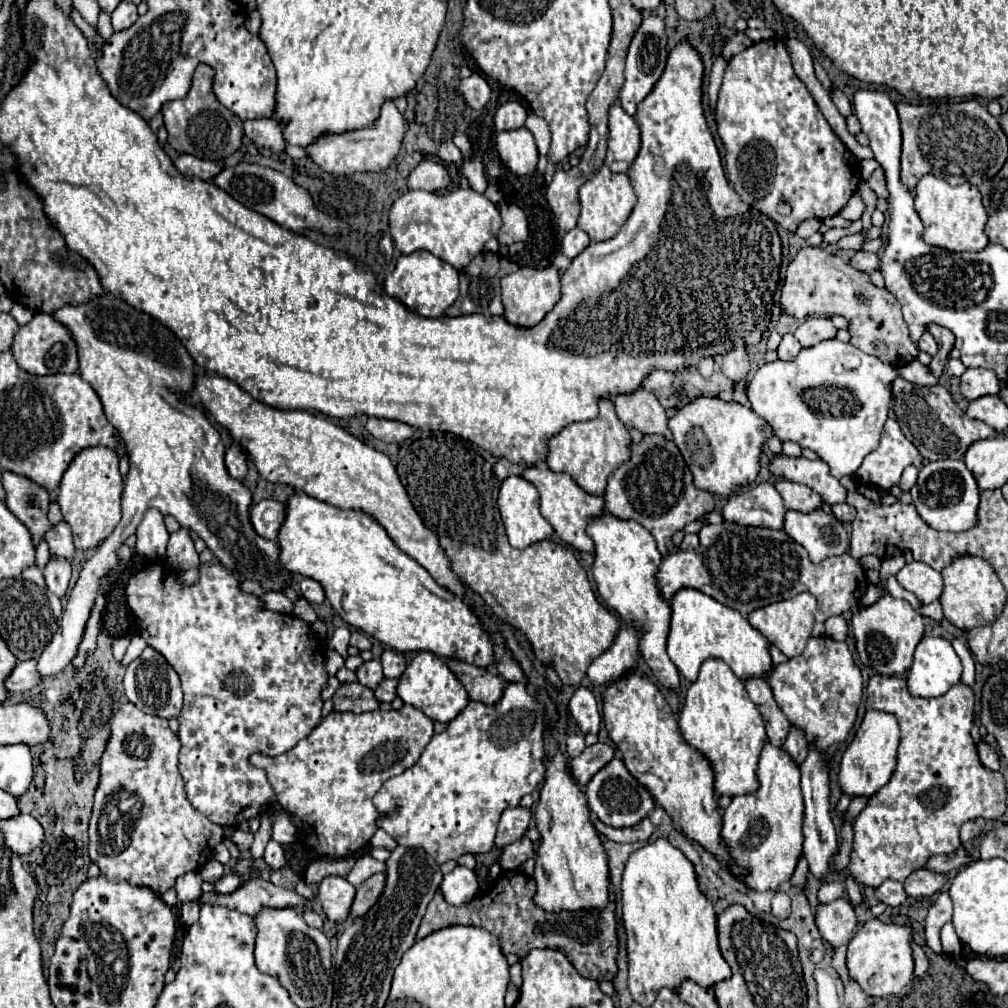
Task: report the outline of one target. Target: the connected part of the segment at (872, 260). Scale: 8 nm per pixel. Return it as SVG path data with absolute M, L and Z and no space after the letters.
M858 251L852 259L850 259L850 265L858 271L864 271L864 273L872 273L876 269L880 269L880 257L876 253L866 253L866 251Z

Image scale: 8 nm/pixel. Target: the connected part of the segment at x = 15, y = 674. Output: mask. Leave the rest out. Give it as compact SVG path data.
M30 659L30 661L20 661L14 671L10 673L8 681L6 681L6 689L9 692L25 692L33 687L36 687L38 683L42 681L40 673L38 673L38 667L36 667L36 659Z

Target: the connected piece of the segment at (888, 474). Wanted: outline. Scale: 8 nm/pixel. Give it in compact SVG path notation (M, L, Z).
M888 419L878 449L866 455L864 463L856 471L856 479L888 491L892 485L900 483L900 475L908 465L916 465L920 469L922 457L918 449L902 435L900 425L894 419Z

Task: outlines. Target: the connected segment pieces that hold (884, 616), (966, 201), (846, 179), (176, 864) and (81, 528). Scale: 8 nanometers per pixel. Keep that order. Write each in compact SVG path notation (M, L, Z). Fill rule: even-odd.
M884 593L882 599L852 615L852 629L856 637L856 651L864 665L876 669L880 675L904 675L912 665L912 653L924 637L924 619L904 599L894 599Z
M924 175L914 193L916 213L924 223L924 241L934 247L942 247L948 251L980 251L990 241L984 235L984 225L988 221L988 213L982 205L982 197L978 187L964 183L964 185L948 185L944 179Z
M780 39L754 43L728 61L716 103L716 123L726 149L726 175L736 193L792 233L806 219L840 213L858 189L858 159L834 135L816 101L796 77ZM780 199L790 203L790 215L778 213Z
M122 705L112 721L112 735L106 745L100 763L100 785L94 795L94 809L90 819L90 845L88 853L92 863L100 867L100 873L112 881L126 881L130 885L148 887L152 891L164 893L174 887L176 877L202 869L210 857L214 845L224 839L224 829L216 823L210 823L200 811L196 811L184 791L184 781L178 771L178 753L180 741L178 735L172 733L168 721L156 715L148 715L140 711L136 705Z
M88 447L80 451L70 467L66 469L60 489L58 505L62 509L64 521L70 525L76 549L98 547L120 521L120 495L122 477L118 471L118 455L108 447Z

